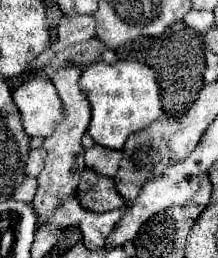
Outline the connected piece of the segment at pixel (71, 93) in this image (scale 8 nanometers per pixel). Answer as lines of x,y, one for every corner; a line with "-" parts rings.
76,67
60,69
56,73
56,77
52,79
58,89
58,95
62,99
62,121
58,123
54,133
44,139
44,145
42,145
46,149
48,157
46,157
44,169
38,175
38,191
32,201
36,207
36,213
38,213
38,221
44,221
56,209
56,205
60,201
64,201
72,191
76,191
80,173
86,169
84,147
80,145
80,139
86,133
88,123
90,123
90,105
78,87
78,79
80,79
80,71

